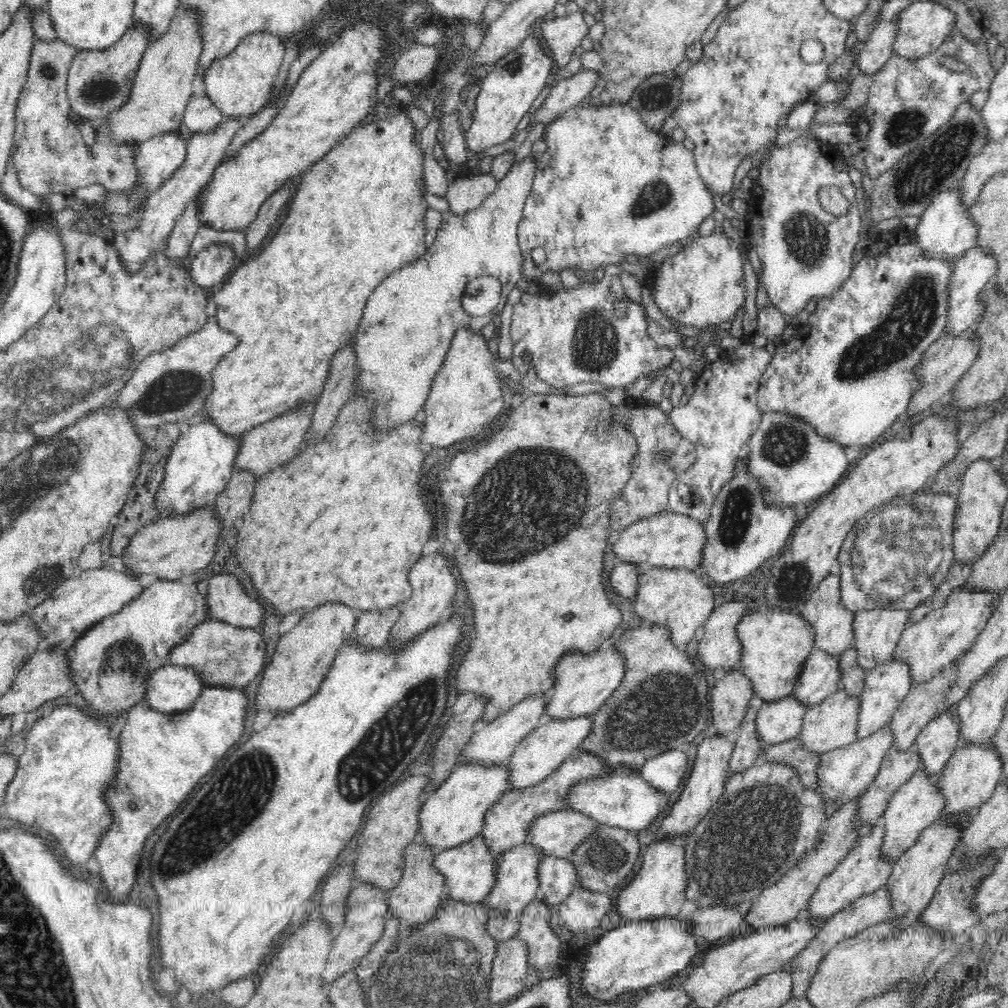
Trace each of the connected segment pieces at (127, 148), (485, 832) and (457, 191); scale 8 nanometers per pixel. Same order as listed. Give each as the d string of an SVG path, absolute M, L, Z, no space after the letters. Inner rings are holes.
M39 38L36 40L36 52L31 51L27 82L22 87L15 110L14 164L20 184L34 194L72 194L72 190L91 185L101 185L110 192L133 189L138 180L138 171L135 170L137 143L115 142L110 127L104 126L94 132L94 143L87 145L77 125L70 120L72 110L67 95L67 73L77 48L61 39L56 39L54 46L46 46L46 42ZM72 164L82 164L84 168L82 186L70 186L66 182Z
M576 750L572 756L568 757L558 770L547 776L542 782L538 782L534 787L514 790L512 793L502 795L501 799L486 813L483 820L481 834L485 839L486 846L495 854L508 852L511 848L524 844L527 840L527 829L530 822L539 816L554 811L564 809L563 798L570 792L571 786L575 782L582 781L583 778L607 777L618 773L634 774L641 776L640 768L628 766L607 766L599 756L591 754L591 751Z
M481 173L473 177L457 176L450 181L445 194L450 204L449 210L463 215L477 209L487 196L494 194L497 182L491 173Z

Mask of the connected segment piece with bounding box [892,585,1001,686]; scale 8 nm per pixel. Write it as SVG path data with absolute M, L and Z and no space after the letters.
M956 586L944 600L944 606L932 608L922 621L910 623L904 629L892 658L895 662L906 662L911 668L912 686L932 678L973 646L974 640L995 612L1000 597L1000 591L967 590L966 586Z

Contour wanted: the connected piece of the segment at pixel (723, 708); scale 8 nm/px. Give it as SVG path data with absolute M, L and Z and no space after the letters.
M734 666L728 672L718 675L710 696L715 734L735 734L746 716L750 700L754 698L751 680L739 666Z

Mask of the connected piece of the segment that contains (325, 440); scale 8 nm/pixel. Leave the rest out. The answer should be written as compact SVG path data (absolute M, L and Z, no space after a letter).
M366 398L350 399L341 408L335 424L318 443L310 443L294 459L272 468L257 480L251 498L251 507L236 523L238 529L237 544L234 544L234 560L238 560L238 575L245 575L246 584L250 584L250 592L265 604L266 612L274 612L274 616L294 616L294 612L310 612L324 602L345 604L357 612L362 610L384 610L394 604L404 603L412 594L409 572L423 554L424 544L430 538L434 520L430 513L430 504L424 494L424 461L426 454L421 450L424 418L420 414L412 421L403 423L391 431L380 431L372 426L371 410L374 403Z

